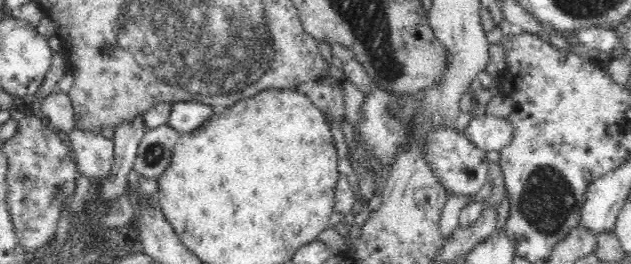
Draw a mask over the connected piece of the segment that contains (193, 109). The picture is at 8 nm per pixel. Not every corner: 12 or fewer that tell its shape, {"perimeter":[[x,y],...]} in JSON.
{"perimeter":[[181,101],[172,105],[168,124],[192,133],[214,113],[209,105]]}

